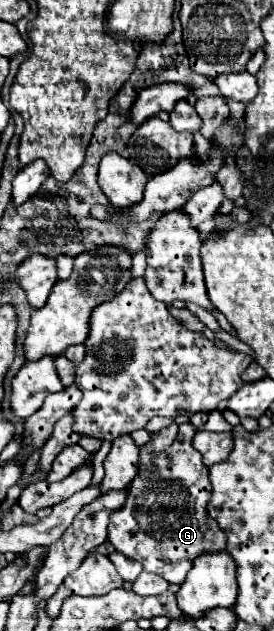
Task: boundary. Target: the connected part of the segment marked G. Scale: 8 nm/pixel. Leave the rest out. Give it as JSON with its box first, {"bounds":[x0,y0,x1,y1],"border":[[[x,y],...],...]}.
{"bounds":[108,422,224,584],"border":[[[192,422],[182,424],[180,432],[168,452],[164,456],[156,456],[156,464],[152,464],[152,472],[148,476],[136,476],[128,488],[128,500],[120,508],[120,512],[114,512],[110,516],[108,524],[108,542],[122,552],[124,556],[140,562],[146,572],[158,574],[170,584],[182,584],[188,570],[192,568],[192,562],[196,556],[204,552],[220,552],[224,550],[224,532],[220,532],[220,526],[216,520],[212,520],[206,512],[206,504],[210,500],[210,480],[208,480],[208,468],[204,466],[198,450],[192,446],[192,436],[196,434],[196,426]]]}

